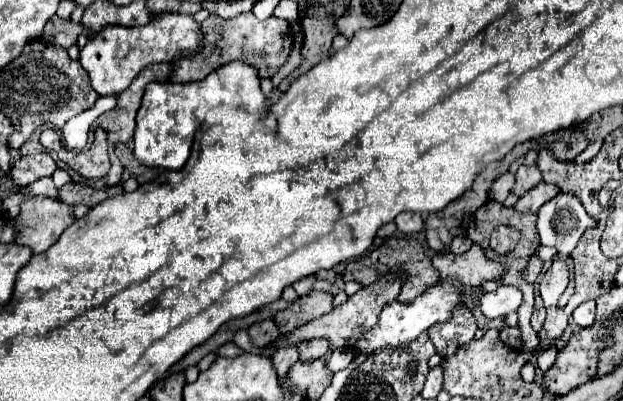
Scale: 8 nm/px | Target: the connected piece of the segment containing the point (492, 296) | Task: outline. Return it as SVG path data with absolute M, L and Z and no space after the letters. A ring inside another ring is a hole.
M498 286L496 292L480 296L480 310L486 318L504 318L522 304L522 292L516 286Z

